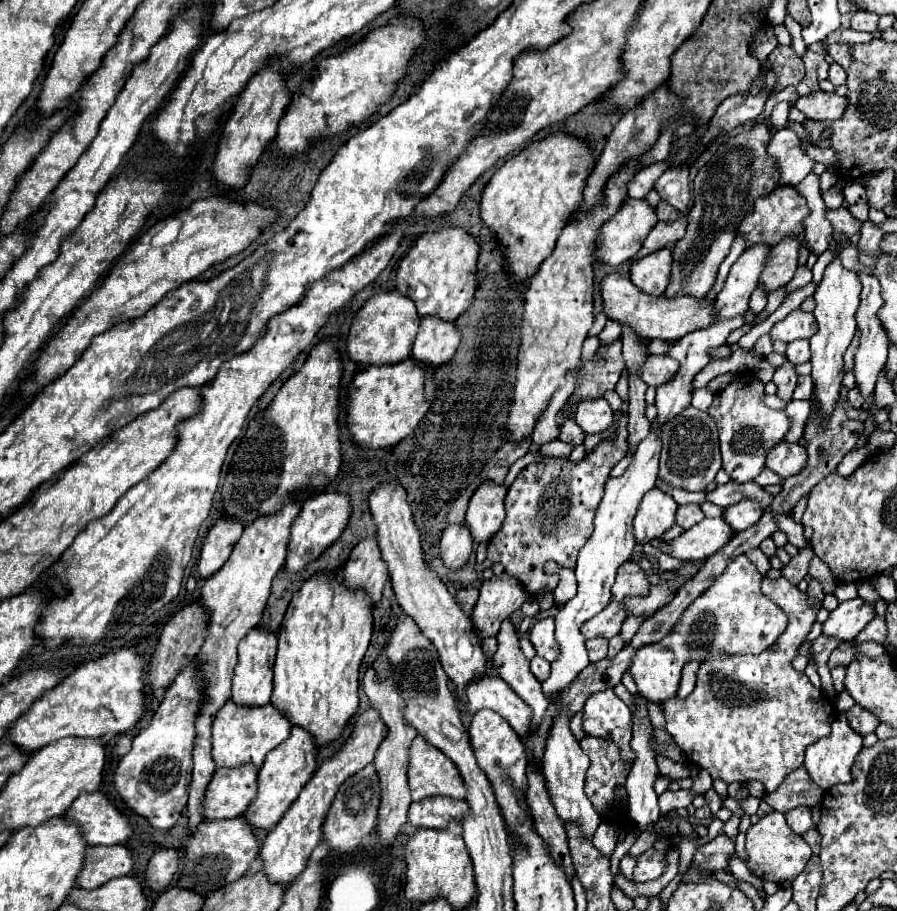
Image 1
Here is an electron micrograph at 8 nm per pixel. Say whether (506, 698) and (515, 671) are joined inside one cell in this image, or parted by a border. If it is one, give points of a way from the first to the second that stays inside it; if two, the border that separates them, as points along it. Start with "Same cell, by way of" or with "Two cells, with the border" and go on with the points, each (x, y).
Two cells, with the border (498, 676), (510, 685), (520, 699), (523, 699), (531, 707), (533, 711), (531, 733)

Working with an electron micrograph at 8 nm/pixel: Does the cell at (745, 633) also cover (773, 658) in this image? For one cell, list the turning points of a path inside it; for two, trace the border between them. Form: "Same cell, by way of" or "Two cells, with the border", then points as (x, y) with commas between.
Two cells, with the border (714, 658), (721, 657), (722, 655), (759, 655), (767, 651), (786, 630), (788, 618)

